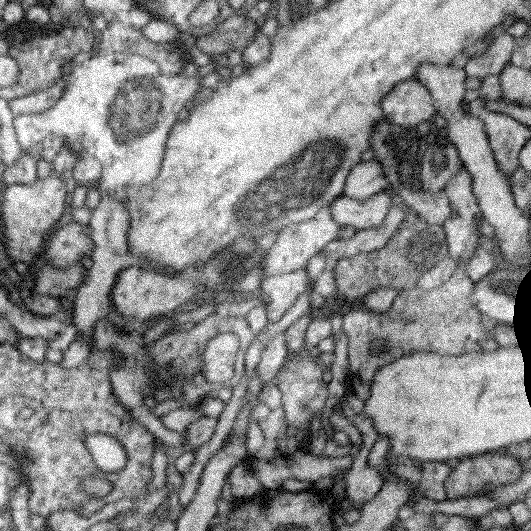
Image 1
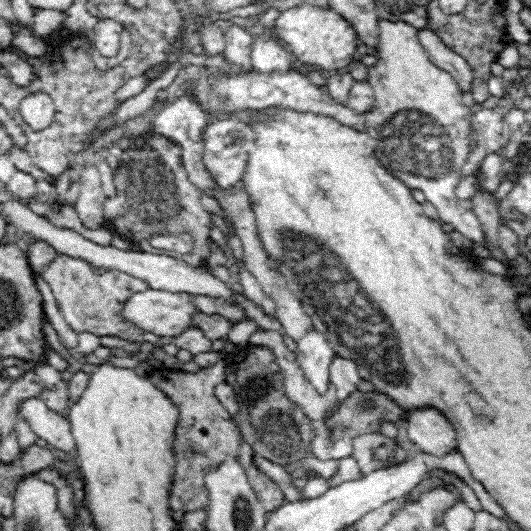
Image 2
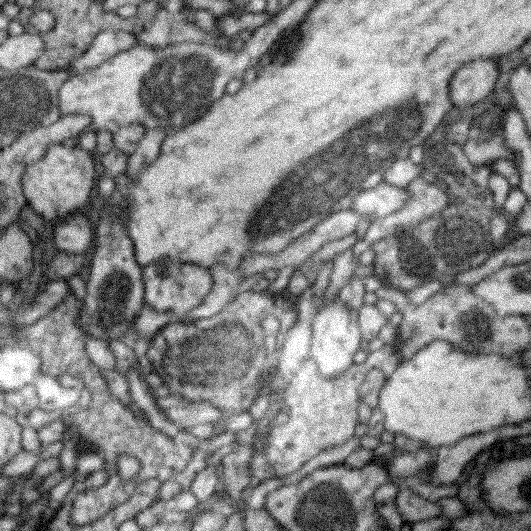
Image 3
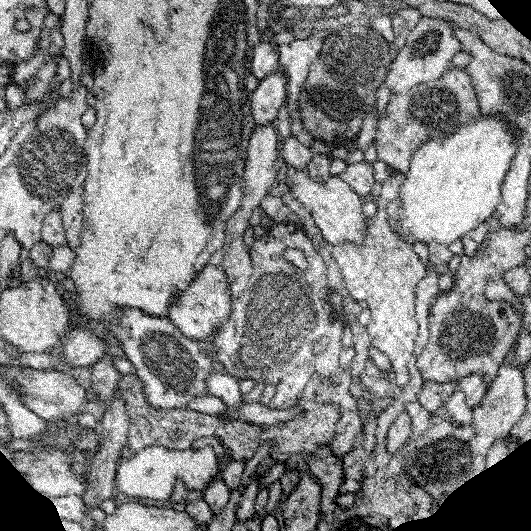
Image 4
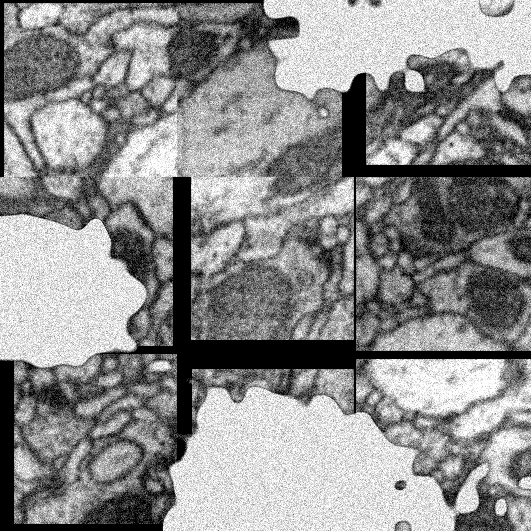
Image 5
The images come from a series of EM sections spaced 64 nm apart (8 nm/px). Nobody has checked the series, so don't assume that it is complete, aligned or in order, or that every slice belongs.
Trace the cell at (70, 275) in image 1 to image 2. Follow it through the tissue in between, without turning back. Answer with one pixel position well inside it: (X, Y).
(238, 42)

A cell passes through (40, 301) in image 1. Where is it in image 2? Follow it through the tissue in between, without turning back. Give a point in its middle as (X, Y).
(212, 40)

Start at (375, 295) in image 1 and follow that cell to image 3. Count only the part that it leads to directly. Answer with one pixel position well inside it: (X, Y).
(422, 294)

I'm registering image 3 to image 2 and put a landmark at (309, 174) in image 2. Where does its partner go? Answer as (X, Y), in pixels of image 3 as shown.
(204, 197)

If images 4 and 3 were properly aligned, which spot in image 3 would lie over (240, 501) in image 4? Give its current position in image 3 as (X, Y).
(56, 454)

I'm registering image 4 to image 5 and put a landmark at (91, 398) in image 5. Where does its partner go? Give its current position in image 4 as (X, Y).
(240, 490)

